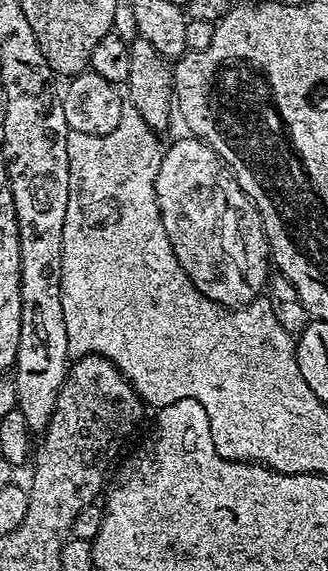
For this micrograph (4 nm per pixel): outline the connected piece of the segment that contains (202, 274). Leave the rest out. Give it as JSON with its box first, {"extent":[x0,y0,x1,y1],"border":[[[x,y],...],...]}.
{"extent":[156,135,272,305],"border":[[[193,135],[185,136],[165,146],[160,171],[156,175],[156,199],[164,231],[168,231],[168,243],[172,243],[172,251],[180,267],[184,267],[188,279],[192,279],[204,296],[221,305],[248,305],[259,300],[260,294],[267,288],[268,273],[265,269],[269,270],[272,265],[262,216],[218,152]]]}

